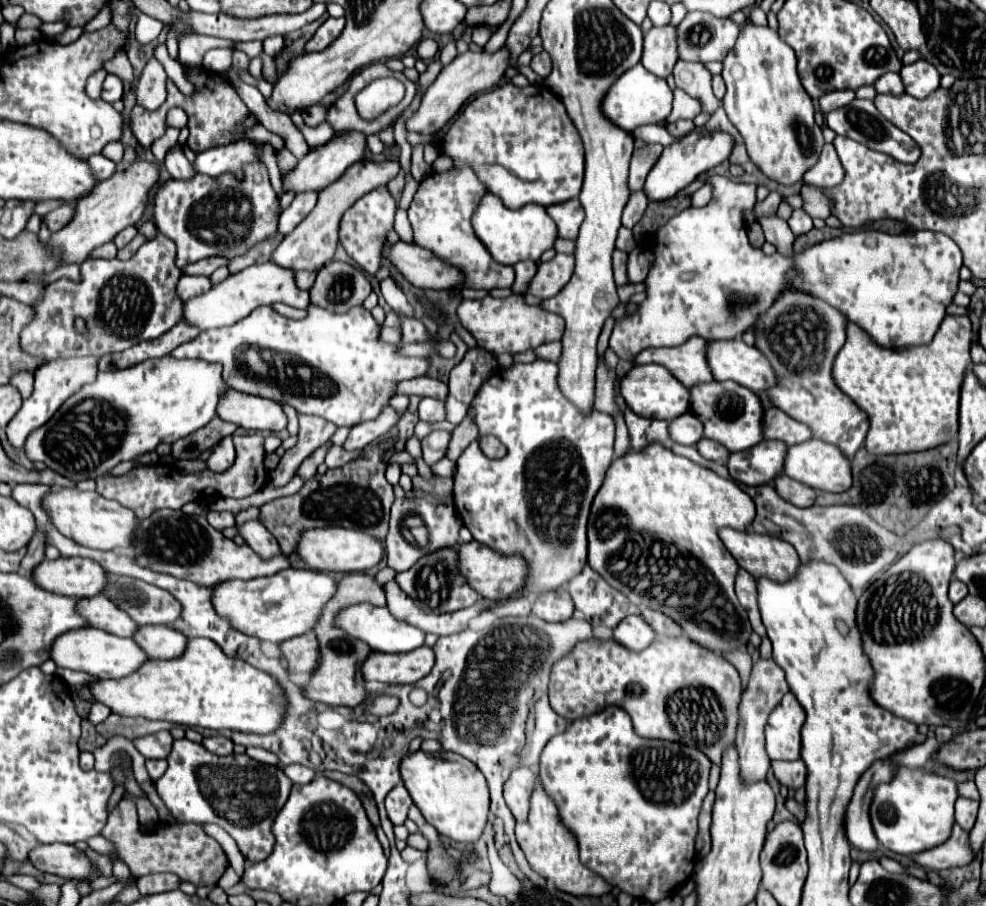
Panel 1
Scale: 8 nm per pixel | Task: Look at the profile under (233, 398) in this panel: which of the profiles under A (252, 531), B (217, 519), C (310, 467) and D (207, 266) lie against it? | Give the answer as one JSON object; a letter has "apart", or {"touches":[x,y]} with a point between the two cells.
{"A":"apart","B":"apart","C":"apart","D":"apart"}

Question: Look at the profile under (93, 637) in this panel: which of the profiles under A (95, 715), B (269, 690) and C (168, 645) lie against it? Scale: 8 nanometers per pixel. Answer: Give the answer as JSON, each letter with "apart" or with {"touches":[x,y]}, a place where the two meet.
{"A":"apart","B":{"touches":[123,676]},"C":{"touches":[140,647]}}

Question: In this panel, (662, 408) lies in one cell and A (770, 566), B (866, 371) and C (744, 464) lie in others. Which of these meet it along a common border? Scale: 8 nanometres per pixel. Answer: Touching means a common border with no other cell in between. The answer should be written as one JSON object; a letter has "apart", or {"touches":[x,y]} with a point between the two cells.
{"A":"apart","B":"apart","C":"apart"}

